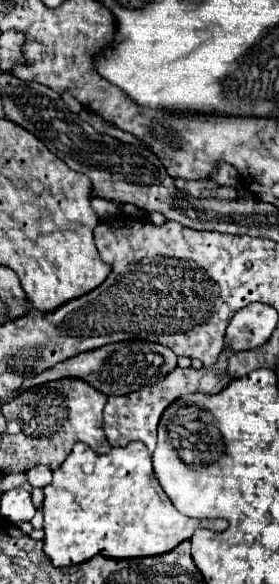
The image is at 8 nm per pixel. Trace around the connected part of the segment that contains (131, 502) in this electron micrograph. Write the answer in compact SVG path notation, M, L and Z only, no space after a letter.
M134 441L122 449L110 449L106 455L94 453L84 443L76 443L66 461L54 471L52 485L44 491L44 553L56 567L80 565L94 555L104 555L112 559L132 559L132 557L150 557L172 551L184 539L190 539L198 527L226 529L226 521L200 521L186 517L176 511L170 503L158 479L152 471L152 459L144 443Z

